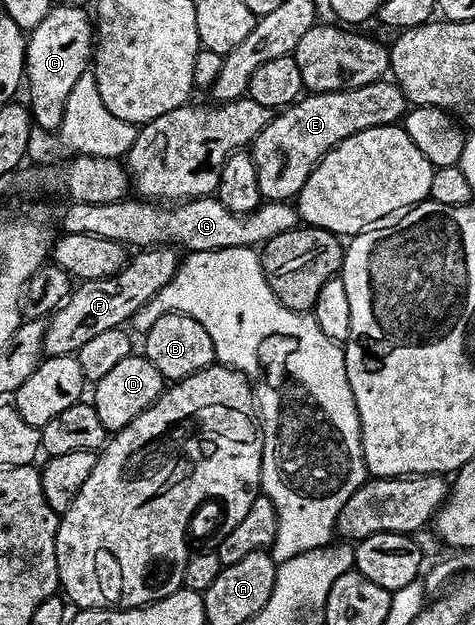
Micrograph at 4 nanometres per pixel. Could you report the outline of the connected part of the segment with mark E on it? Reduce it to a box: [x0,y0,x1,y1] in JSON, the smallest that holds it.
[251,78,407,200]

